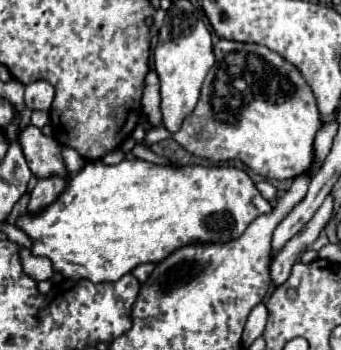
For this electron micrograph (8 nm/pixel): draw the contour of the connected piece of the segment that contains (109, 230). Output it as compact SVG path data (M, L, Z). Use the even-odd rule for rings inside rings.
M94 160L94 162L88 162L78 174L72 176L72 180L68 182L66 190L60 194L60 198L48 206L46 210L42 210L40 214L24 214L16 226L20 226L34 242L34 248L32 248L32 254L34 256L46 256L52 260L54 264L54 270L62 272L64 278L88 278L92 282L116 282L120 280L126 272L132 272L138 264L146 264L146 262L162 262L166 256L170 256L174 250L182 248L182 246L188 246L188 244L226 244L230 240L236 240L238 236L242 236L242 232L248 228L248 224L260 216L260 214L270 214L274 210L274 206L262 198L262 194L258 192L256 184L252 182L252 178L242 170L242 168L236 168L236 166L198 166L198 164L186 164L186 166L178 166L178 164L168 164L168 166L162 166L162 164L152 164L152 162L146 162L146 160L122 160L120 164L116 166L108 166L104 164L102 160Z

